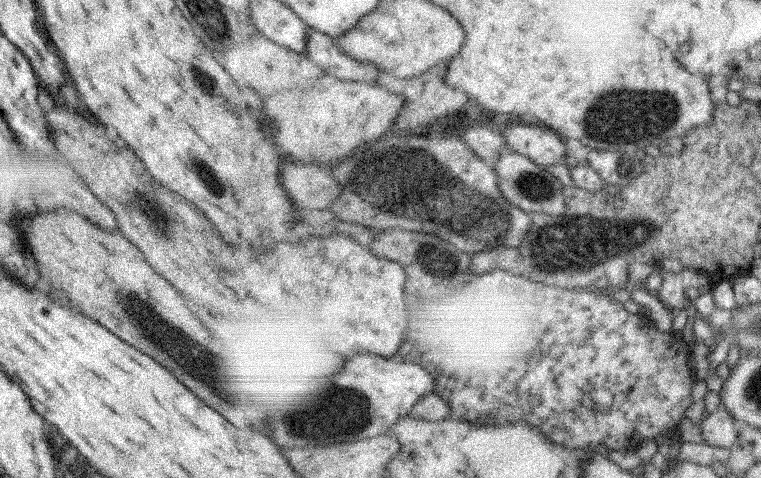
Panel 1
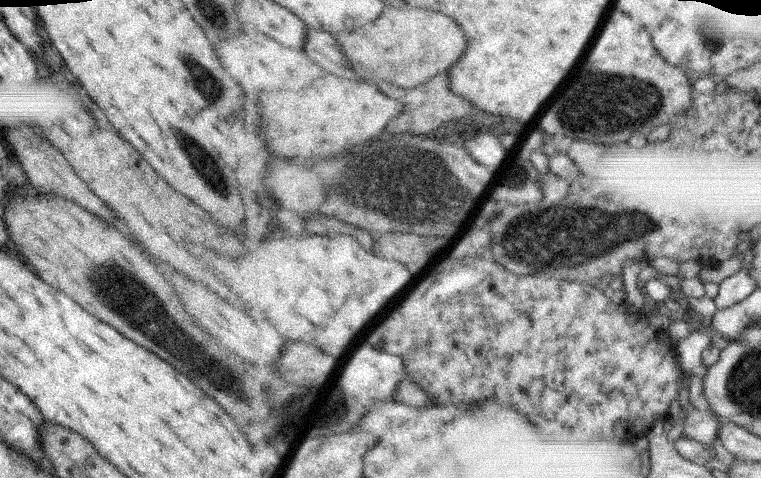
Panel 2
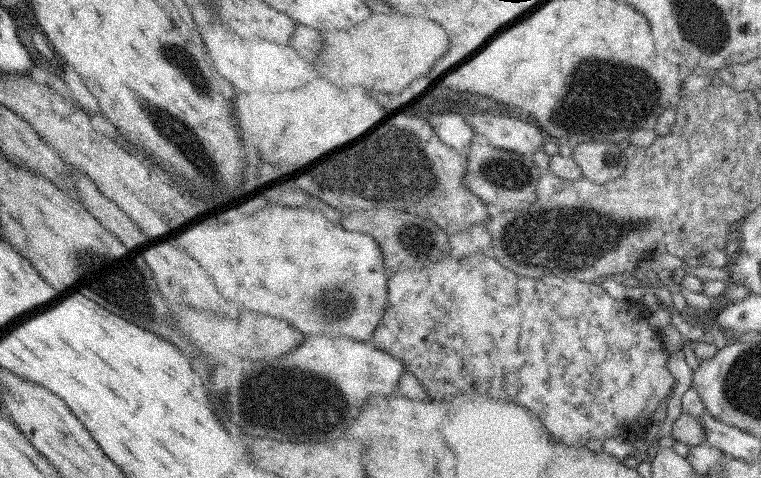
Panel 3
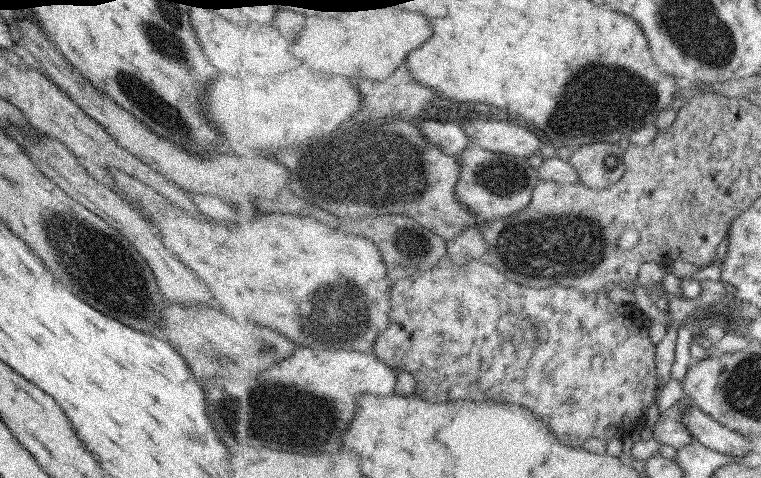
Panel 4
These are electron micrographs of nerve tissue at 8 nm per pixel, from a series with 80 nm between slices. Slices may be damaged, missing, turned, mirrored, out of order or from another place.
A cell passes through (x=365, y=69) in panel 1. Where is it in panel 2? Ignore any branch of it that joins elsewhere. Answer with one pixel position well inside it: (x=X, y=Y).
(x=321, y=46)

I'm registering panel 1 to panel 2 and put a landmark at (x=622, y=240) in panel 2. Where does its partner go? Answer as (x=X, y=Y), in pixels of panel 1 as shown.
(x=634, y=247)

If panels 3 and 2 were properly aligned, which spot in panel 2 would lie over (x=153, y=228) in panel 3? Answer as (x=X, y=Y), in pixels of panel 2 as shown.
(x=152, y=218)

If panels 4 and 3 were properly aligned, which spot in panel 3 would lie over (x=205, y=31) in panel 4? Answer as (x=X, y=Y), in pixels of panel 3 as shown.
(x=211, y=40)

